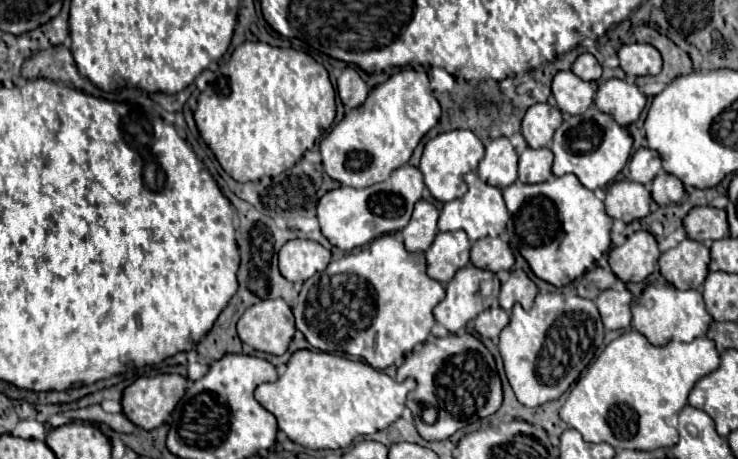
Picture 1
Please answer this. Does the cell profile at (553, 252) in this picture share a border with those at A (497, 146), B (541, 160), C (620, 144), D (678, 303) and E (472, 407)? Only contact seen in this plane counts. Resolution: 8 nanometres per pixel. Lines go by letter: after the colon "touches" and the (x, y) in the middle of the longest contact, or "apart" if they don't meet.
A: touches (510, 185)
B: touches (534, 183)
C: touches (580, 181)
D: apart
E: apart

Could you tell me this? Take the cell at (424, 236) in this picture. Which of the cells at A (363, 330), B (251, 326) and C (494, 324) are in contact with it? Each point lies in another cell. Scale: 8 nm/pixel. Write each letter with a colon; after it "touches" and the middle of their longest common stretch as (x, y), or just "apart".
A: touches (409, 250)
B: apart
C: apart

